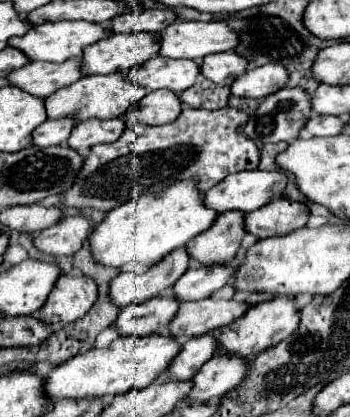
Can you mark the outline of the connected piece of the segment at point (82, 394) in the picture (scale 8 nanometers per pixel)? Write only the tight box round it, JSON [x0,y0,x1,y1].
[44,334,180,398]

